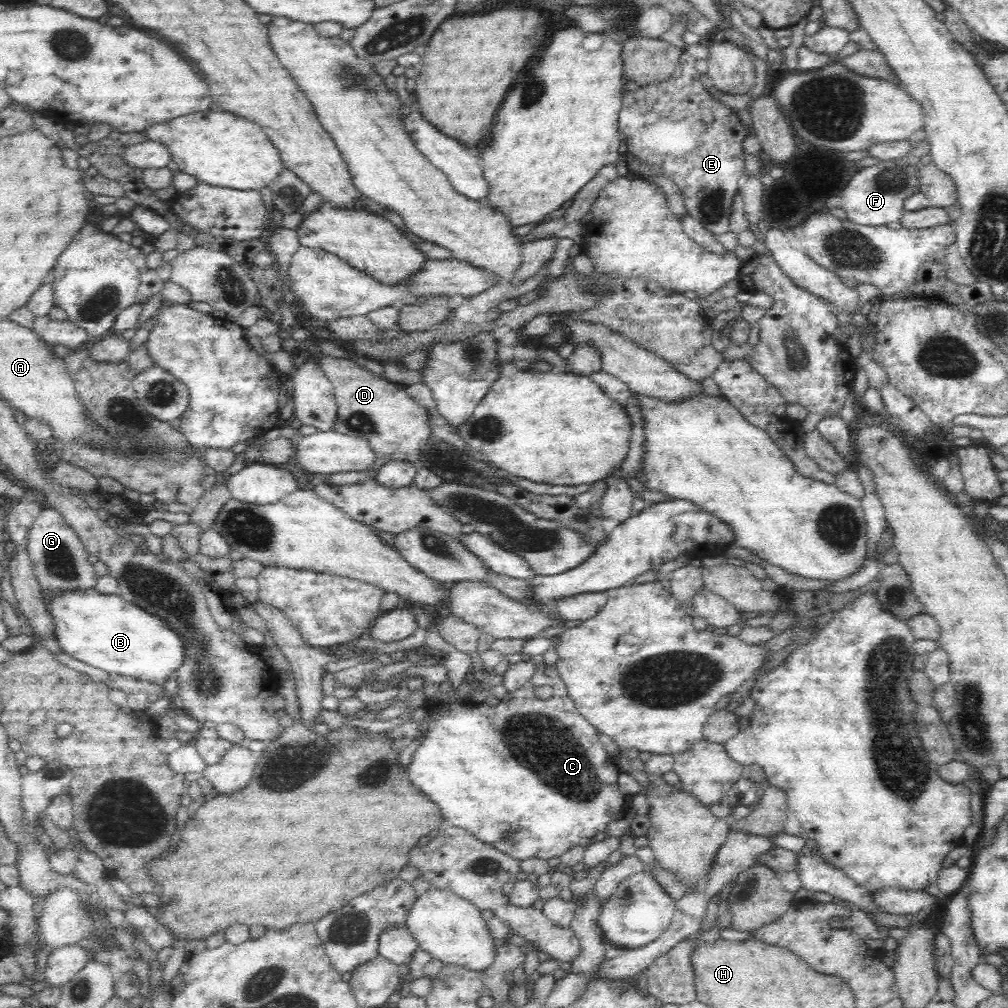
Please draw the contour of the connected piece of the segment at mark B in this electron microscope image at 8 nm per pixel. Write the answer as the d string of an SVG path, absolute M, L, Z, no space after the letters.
M94 589L56 593L45 599L49 602L49 611L55 622L58 644L66 654L88 666L104 670L112 676L136 679L142 685L148 682L161 685L170 676L176 678L177 670L184 664L185 644L181 636L163 618L125 601L120 595L109 595Z

